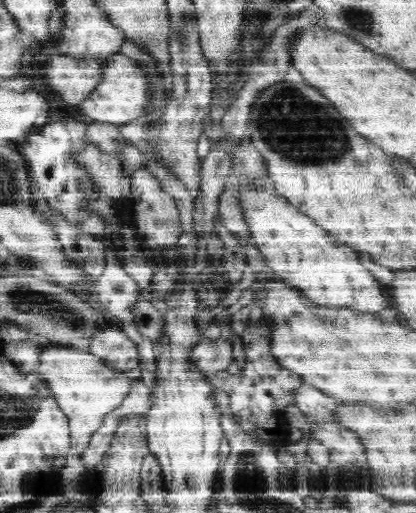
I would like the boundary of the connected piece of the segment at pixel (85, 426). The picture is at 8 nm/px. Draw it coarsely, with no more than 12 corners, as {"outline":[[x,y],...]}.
{"outline":[[52,344],[41,371],[69,416],[63,485],[83,485],[83,453],[137,378],[90,351]]}

